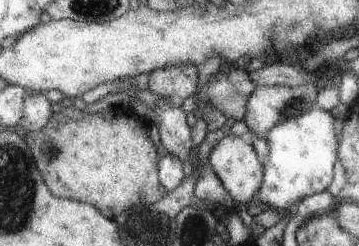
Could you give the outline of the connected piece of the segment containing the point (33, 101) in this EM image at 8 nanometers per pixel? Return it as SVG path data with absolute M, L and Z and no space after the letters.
M28 93L22 104L22 119L16 131L21 133L34 132L46 125L53 114L55 106L42 93Z

